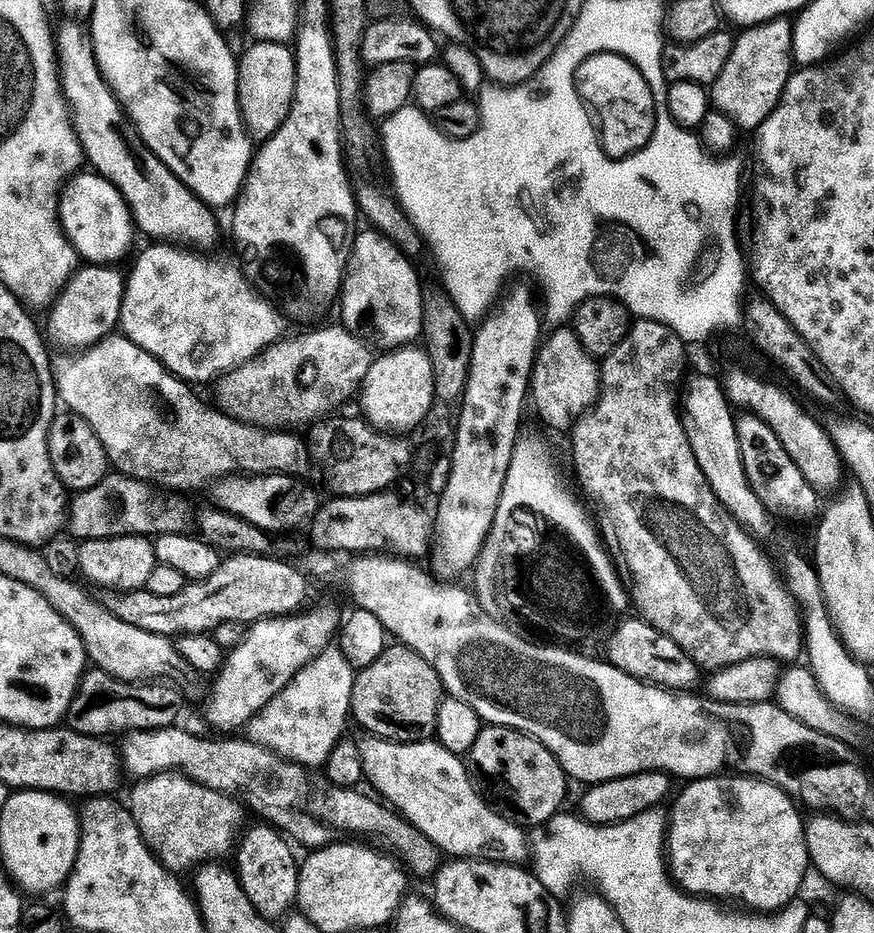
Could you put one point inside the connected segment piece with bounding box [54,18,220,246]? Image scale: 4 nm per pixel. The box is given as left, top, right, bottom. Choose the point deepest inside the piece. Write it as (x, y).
(162, 206)

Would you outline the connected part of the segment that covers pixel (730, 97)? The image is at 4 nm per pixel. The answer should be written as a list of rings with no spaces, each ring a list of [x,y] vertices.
[[[779,18],[743,29],[739,33],[740,36],[735,37],[736,46],[730,56],[730,62],[726,62],[726,70],[722,70],[716,83],[711,85],[710,100],[719,111],[732,119],[737,129],[759,130],[766,118],[774,114],[794,71],[793,27],[791,19]]]

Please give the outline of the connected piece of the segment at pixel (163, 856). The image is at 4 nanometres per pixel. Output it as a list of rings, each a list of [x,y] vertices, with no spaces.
[[[178,772],[157,773],[142,780],[132,794],[130,810],[144,841],[165,868],[182,872],[190,862],[198,864],[231,851],[236,810],[225,793],[210,791]]]

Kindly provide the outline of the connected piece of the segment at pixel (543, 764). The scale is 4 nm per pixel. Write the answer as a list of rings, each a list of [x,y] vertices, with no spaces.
[[[497,724],[481,727],[466,763],[477,792],[508,820],[531,830],[561,815],[570,787],[568,775],[552,751],[533,736]]]

